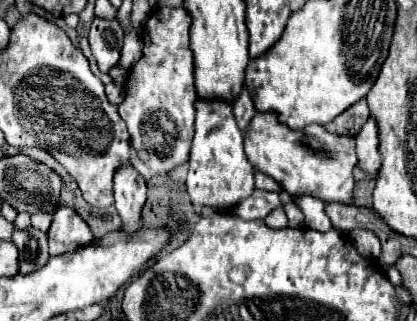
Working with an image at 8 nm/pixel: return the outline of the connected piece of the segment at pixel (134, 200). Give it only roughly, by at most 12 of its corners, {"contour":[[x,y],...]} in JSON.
{"contour":[[128,162],[114,172],[122,230],[140,228],[146,180]]}

